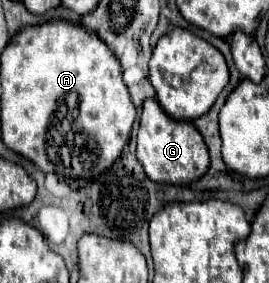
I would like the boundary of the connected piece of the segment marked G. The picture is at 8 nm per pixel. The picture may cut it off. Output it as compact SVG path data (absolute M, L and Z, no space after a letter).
M147 99L143 103L137 139L137 159L151 181L167 185L189 185L201 179L209 169L209 151L197 127L189 121L177 121L169 117L155 99Z

